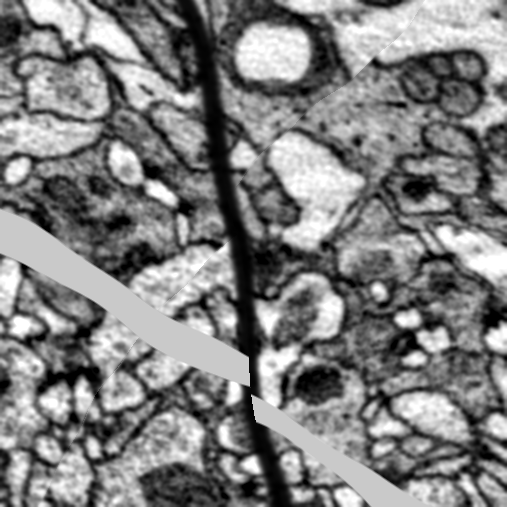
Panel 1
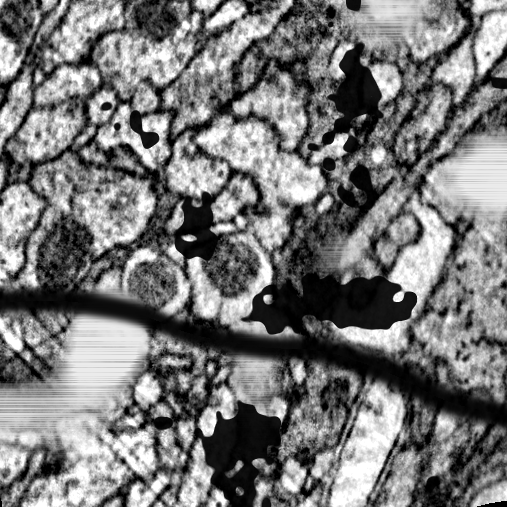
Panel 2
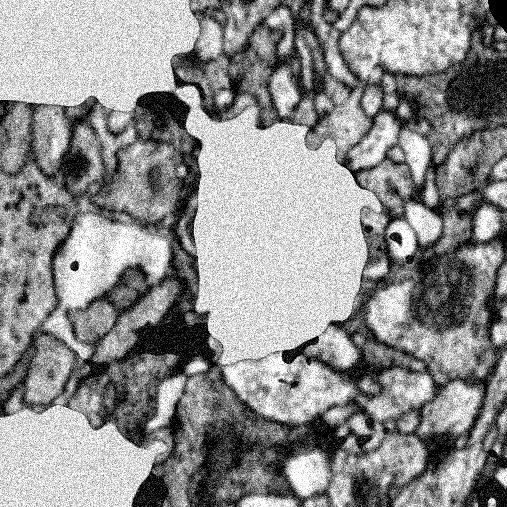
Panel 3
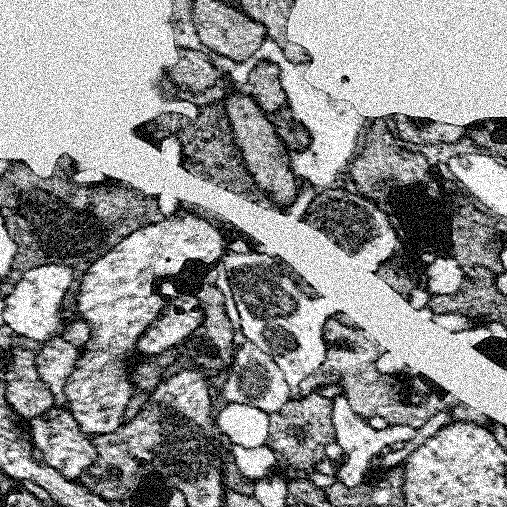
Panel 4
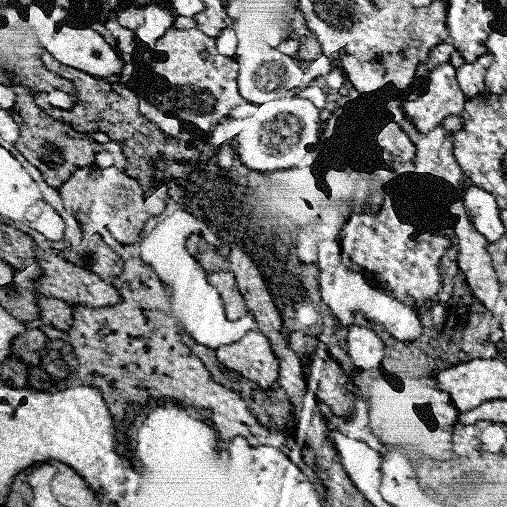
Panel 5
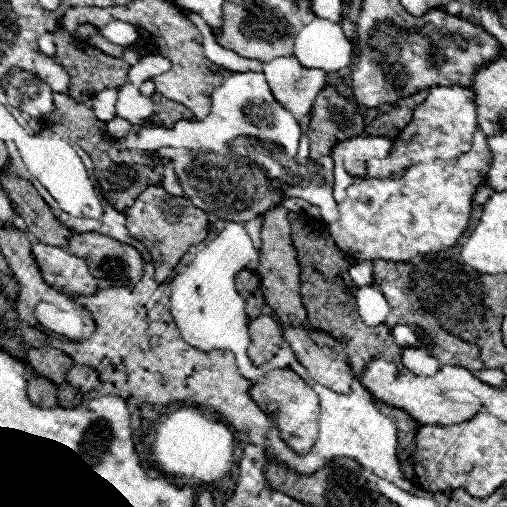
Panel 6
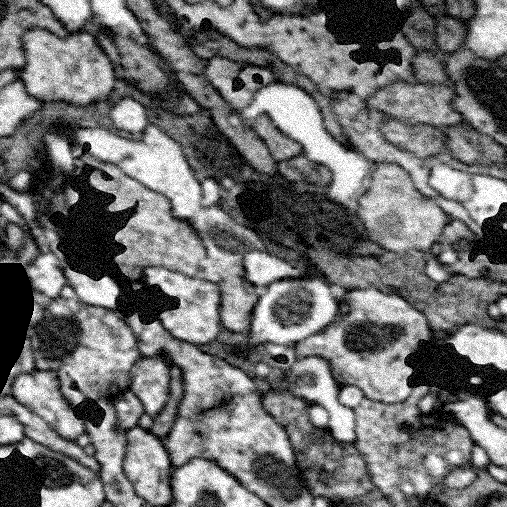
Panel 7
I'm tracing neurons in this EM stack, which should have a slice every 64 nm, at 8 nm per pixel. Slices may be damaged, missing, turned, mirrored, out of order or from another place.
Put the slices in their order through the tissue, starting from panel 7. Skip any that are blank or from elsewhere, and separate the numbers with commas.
7, 5, 2, 1, 3, 4, 6

